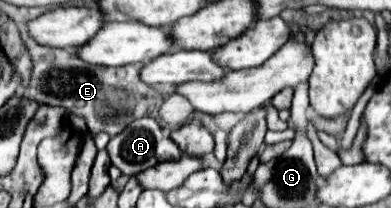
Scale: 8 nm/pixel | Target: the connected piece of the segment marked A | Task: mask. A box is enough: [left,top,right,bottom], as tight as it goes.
[106,117,182,175]

